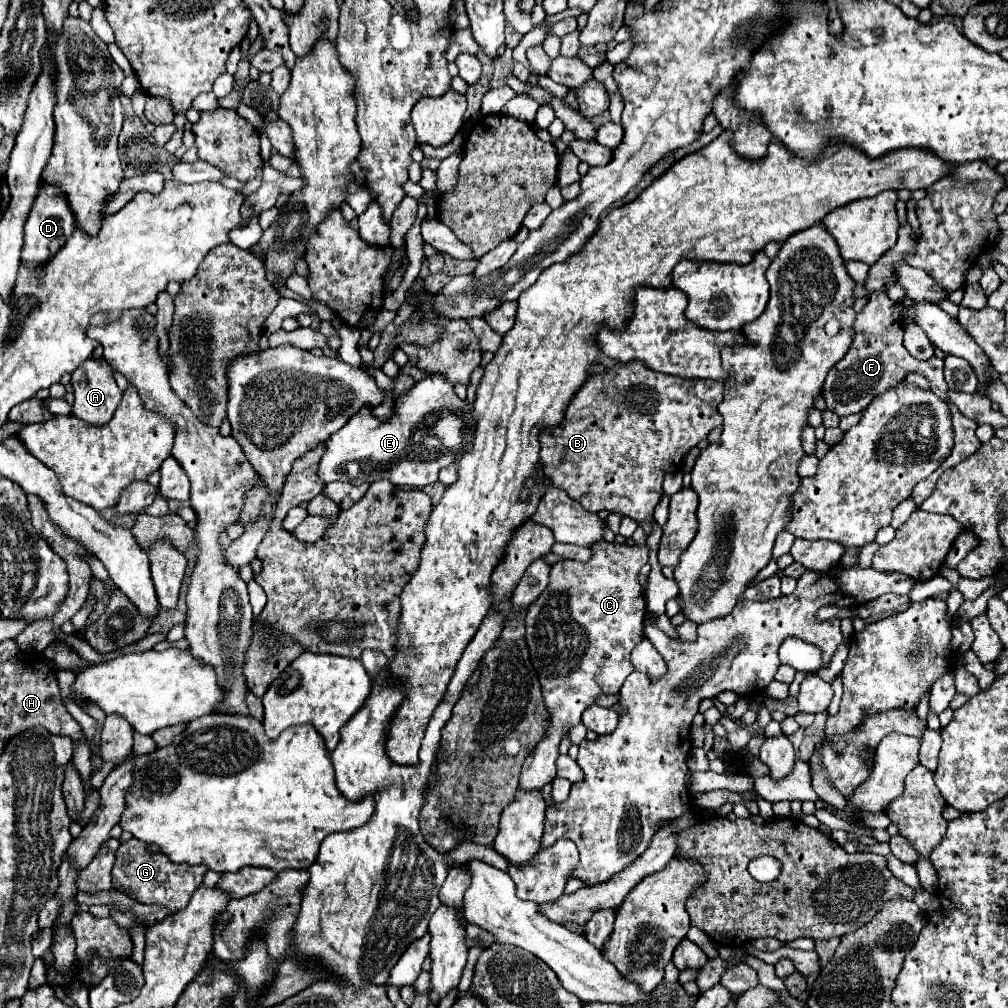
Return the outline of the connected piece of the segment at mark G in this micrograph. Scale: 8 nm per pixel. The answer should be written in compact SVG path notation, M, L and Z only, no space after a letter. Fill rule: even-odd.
M131 838L119 846L115 852L115 864L113 864L113 888L121 892L129 892L133 898L137 898L143 904L159 904L169 908L171 912L183 910L193 892L201 886L203 876L207 868L205 866L189 866L189 864L173 864L163 856L163 852L147 852L139 840Z

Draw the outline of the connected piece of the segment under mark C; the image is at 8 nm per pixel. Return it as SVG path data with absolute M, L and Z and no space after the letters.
M597 542L591 546L591 550L593 550L593 558L585 564L577 560L563 560L553 564L547 590L527 610L525 640L531 652L533 666L539 674L545 706L551 714L551 728L547 732L549 738L543 738L537 744L535 752L527 756L521 768L519 788L523 790L541 790L545 784L549 784L555 778L555 760L559 756L557 746L563 734L567 734L571 726L581 722L583 710L587 710L595 702L595 696L617 694L625 678L635 670L631 668L629 656L631 656L631 650L643 638L643 620L647 614L643 588L637 580L637 574L641 566L647 564L649 560L649 548L633 546L633 544L627 544L627 548L617 548L617 544Z

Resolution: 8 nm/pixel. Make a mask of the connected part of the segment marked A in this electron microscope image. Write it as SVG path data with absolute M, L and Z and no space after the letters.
M87 358L71 374L71 384L75 392L73 416L93 426L107 424L113 418L123 392L115 384L113 370L107 362Z

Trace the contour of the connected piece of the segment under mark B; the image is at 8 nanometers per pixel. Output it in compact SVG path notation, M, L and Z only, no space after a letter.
M629 362L625 366L613 366L609 368L607 372L603 374L593 374L585 386L575 394L575 398L571 400L569 408L567 408L567 414L565 414L565 420L551 428L551 432L543 432L541 434L541 460L543 460L543 472L545 476L555 484L555 488L561 488L565 490L573 500L577 500L585 510L589 512L601 512L601 510L607 510L607 512L617 512L621 516L629 516L633 520L637 520L639 524L649 520L653 516L653 510L657 506L657 502L661 500L663 496L663 490L661 490L661 484L663 484L663 478L665 474L671 474L671 472L677 472L679 470L679 464L683 460L683 456L695 448L701 440L707 438L707 434L721 424L721 414L717 412L717 406L723 398L723 380L683 380L683 378L677 378L677 376L667 376L667 374L661 374L661 372L655 372L655 370L649 370L645 364L639 364L639 362Z

